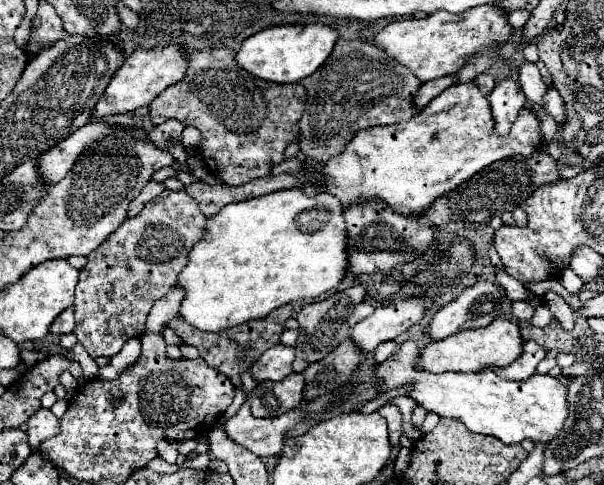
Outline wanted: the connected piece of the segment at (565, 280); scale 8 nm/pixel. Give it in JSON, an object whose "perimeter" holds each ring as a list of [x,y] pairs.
{"perimeter":[[[568,266],[568,268],[564,268],[564,270],[560,272],[560,284],[562,284],[570,294],[580,292],[580,288],[582,288],[580,278],[570,270],[570,266]]]}

